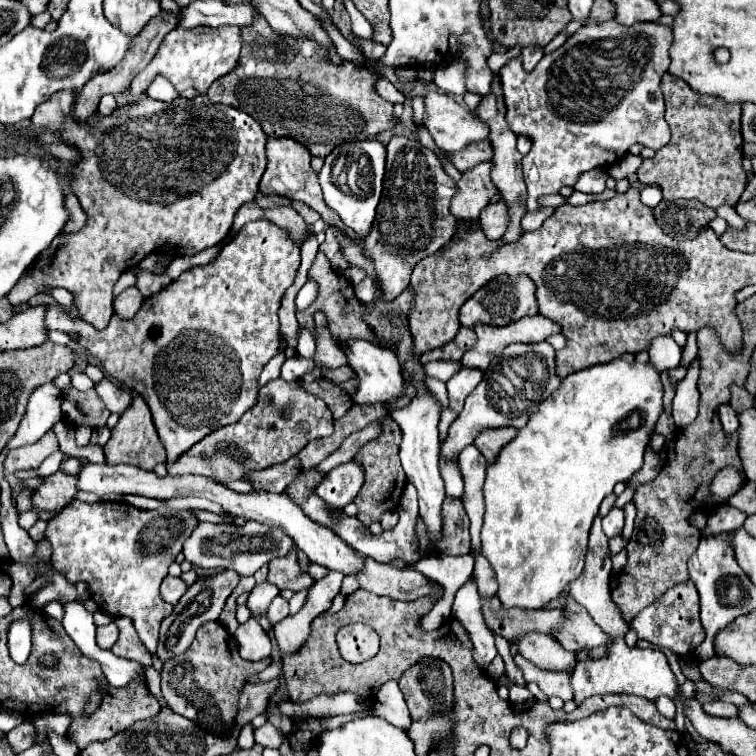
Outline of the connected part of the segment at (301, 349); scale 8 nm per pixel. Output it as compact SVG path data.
M300 328L300 332L298 332L298 346L296 346L296 352L300 354L300 356L314 356L314 348L316 348L316 344L314 344L314 336L312 336L312 332L310 330L306 330L306 328Z

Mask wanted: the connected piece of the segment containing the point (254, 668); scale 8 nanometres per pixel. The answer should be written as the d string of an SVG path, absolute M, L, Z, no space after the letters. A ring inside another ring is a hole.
M206 622L198 628L196 638L186 654L164 664L162 698L176 714L192 720L206 732L224 736L236 726L238 698L242 686L252 674L260 674L270 664L270 658L248 662L238 654L238 642L220 622Z

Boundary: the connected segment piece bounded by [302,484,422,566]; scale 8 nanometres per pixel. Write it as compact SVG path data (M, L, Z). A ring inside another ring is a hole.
M408 484L408 486L404 488L404 494L402 494L402 498L400 498L400 504L398 504L400 520L398 520L398 524L396 524L392 530L382 532L380 536L374 536L364 524L360 524L358 518L350 518L350 516L346 516L346 514L340 514L340 518L338 518L338 514L328 514L326 504L324 504L316 494L310 496L310 498L302 504L302 512L308 514L314 522L332 528L332 530L334 530L348 546L352 546L358 554L368 556L368 558L374 558L376 562L386 562L386 564L388 564L388 562L394 562L394 560L402 560L402 562L406 562L408 566L412 566L412 564L416 564L416 562L422 558L420 552L418 552L418 536L416 536L418 494L416 494L416 488L414 488L412 484Z

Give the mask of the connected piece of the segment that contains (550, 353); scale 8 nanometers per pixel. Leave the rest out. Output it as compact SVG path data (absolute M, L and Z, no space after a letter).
M538 342L538 344L510 344L508 348L504 348L504 352L500 356L494 356L492 364L488 366L488 370L484 372L482 382L474 388L474 392L466 398L464 410L458 414L458 418L450 424L448 428L448 438L442 442L440 446L440 456L444 460L456 460L458 454L470 446L474 442L474 438L478 436L480 430L484 428L500 428L500 426L512 426L516 430L524 428L528 422L528 416L534 414L538 410L538 404L542 400L546 400L558 386L560 386L560 378L556 376L556 364L554 364L554 348L548 342Z

